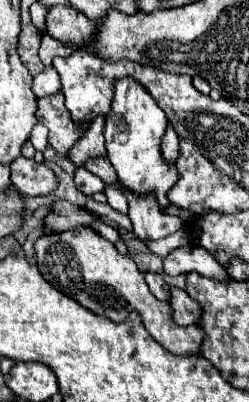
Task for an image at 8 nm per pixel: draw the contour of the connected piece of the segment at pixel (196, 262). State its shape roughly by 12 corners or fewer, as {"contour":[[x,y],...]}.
{"contour":[[199,246],[171,250],[169,276],[198,272],[222,283],[226,270]]}

